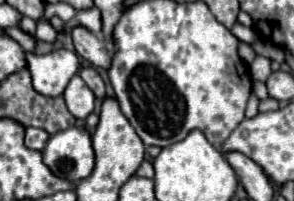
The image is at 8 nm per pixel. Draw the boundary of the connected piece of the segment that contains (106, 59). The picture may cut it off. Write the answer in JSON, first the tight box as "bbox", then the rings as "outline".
{"bbox":[70,26,110,68],"outline":[[[74,26],[70,36],[74,40],[74,48],[76,48],[78,56],[88,60],[92,66],[102,66],[102,68],[110,66],[110,52],[108,52],[106,44],[100,42],[88,28]]]}

